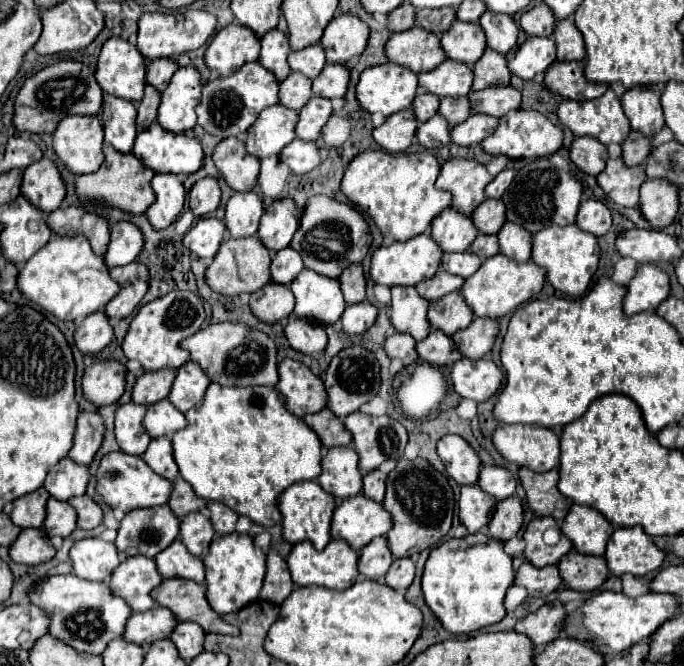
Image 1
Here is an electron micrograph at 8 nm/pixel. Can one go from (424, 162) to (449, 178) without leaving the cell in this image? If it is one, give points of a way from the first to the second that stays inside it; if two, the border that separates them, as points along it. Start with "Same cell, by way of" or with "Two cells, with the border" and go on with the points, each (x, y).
Two cells, with the border (442, 162), (442, 168), (439, 177), (437, 178), (435, 186), (439, 190), (450, 192), (453, 195), (451, 207)

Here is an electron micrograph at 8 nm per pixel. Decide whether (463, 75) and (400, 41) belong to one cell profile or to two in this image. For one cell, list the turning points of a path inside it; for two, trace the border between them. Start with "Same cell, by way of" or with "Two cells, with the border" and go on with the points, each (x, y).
Two cells, with the border (418, 75), (421, 72), (428, 72), (434, 70), (435, 68), (438, 68), (443, 62), (445, 62), (445, 60), (448, 59)

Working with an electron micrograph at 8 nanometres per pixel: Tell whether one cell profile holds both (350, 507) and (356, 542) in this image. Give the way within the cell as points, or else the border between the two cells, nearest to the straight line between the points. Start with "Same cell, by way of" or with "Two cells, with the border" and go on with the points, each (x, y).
Same cell, by way of (354, 525)

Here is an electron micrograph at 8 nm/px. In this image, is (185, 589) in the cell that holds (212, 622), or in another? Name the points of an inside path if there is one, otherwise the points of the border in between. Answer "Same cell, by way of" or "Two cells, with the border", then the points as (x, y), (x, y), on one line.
Same cell, by way of (201, 604)

